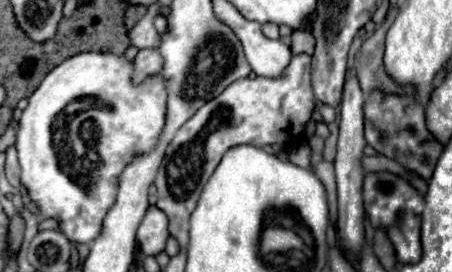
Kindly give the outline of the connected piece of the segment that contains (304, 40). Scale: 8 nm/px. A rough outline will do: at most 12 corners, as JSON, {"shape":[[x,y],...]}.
{"shape":[[304,29],[292,31],[292,53],[312,55],[314,41]]}

